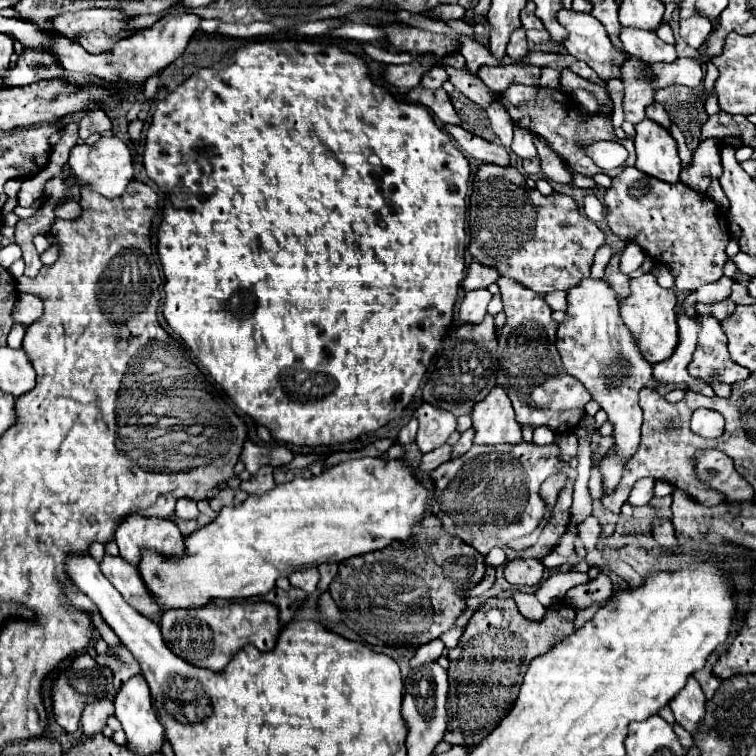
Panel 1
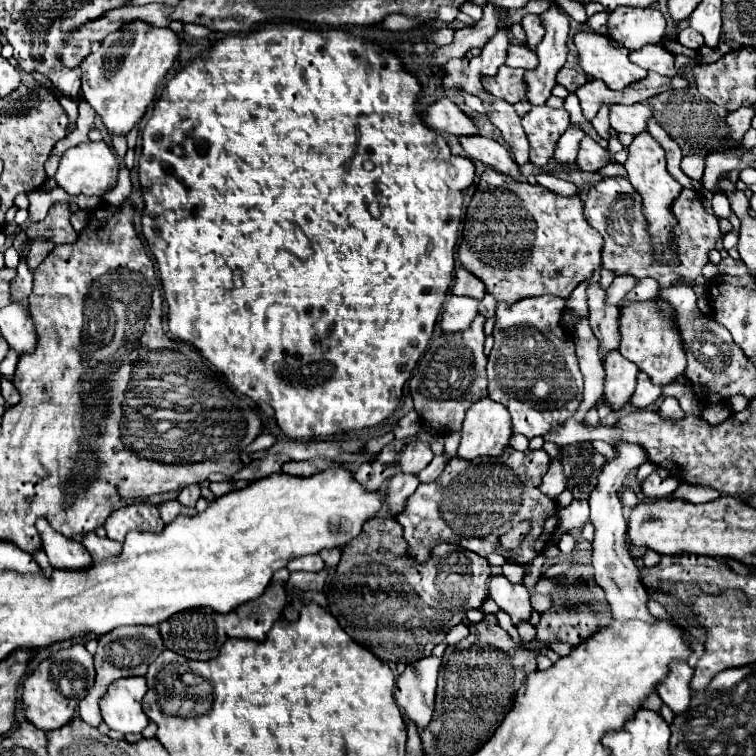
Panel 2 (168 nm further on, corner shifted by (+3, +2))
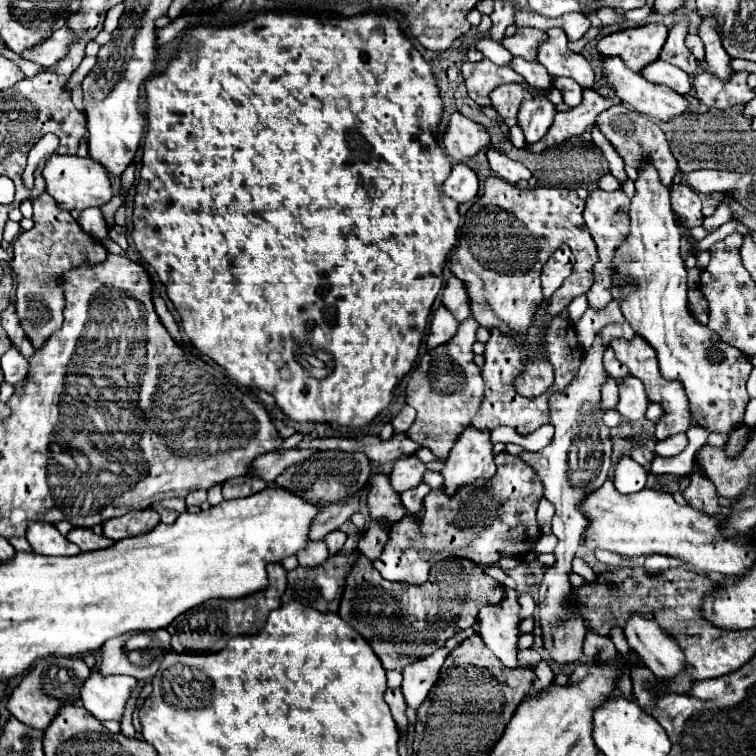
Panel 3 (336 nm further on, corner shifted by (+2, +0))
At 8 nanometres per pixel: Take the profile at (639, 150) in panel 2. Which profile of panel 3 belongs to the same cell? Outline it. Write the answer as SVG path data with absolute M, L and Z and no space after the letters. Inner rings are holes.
M644 160L638 168L638 180L636 180L636 194L630 204L630 234L628 240L618 248L614 256L616 264L616 276L614 276L614 290L612 298L618 300L624 318L630 322L636 334L640 334L648 344L656 350L660 372L666 380L680 380L684 384L686 396L690 400L690 412L692 418L698 420L700 426L712 430L712 432L730 432L734 424L742 422L746 404L750 402L750 396L746 392L746 382L752 370L750 358L740 352L738 348L732 348L730 344L724 344L716 332L702 326L688 310L688 278L686 278L686 266L680 254L680 230L674 222L674 210L670 202L670 188L660 182L660 176L652 164L652 160Z

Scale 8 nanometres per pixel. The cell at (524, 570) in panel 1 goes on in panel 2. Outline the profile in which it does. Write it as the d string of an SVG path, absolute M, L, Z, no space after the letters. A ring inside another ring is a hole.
M493 576L489 582L489 598L495 600L499 610L511 616L511 624L519 626L531 620L531 602L529 590L525 584L511 584L505 576Z

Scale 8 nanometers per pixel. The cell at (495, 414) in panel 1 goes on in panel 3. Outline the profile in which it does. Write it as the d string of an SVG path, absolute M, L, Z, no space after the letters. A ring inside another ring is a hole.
M468 424L458 436L442 468L446 492L452 494L458 486L470 484L476 478L490 480L496 474L492 448L494 444L490 440L490 430L478 430Z

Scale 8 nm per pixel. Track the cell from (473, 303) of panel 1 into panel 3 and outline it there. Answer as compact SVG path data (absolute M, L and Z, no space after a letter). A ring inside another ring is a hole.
M440 306L434 310L432 314L432 322L430 322L430 334L426 338L426 344L430 348L436 348L440 344L446 344L448 340L452 340L458 332L458 320L454 318L454 314L446 308L446 306Z

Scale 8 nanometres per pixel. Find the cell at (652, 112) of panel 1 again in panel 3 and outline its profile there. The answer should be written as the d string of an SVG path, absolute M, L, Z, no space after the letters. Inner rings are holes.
M670 184L670 192L672 192L674 212L682 216L682 222L688 228L700 226L704 220L704 216L700 212L700 208L702 208L700 194L696 190L692 190L688 184Z

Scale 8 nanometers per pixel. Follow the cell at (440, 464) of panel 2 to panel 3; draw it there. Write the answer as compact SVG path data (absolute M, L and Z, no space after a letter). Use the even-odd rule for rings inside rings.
M422 482L420 486L416 486L414 490L406 490L402 492L402 504L408 512L412 514L422 514L422 498L430 492L430 486L426 482Z

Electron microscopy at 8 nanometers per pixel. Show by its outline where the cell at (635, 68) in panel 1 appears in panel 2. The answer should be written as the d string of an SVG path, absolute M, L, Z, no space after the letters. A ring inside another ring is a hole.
M615 104L609 108L609 118L611 118L611 128L615 132L627 132L631 136L637 136L647 130L647 120L651 118L651 108L645 104L631 104L631 106L621 106Z

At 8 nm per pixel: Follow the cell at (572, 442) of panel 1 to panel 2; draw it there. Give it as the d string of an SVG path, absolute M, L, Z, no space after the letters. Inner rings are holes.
M553 460L547 474L543 476L541 482L541 492L549 494L553 500L565 490L565 476L563 476L563 468L561 468L561 460Z

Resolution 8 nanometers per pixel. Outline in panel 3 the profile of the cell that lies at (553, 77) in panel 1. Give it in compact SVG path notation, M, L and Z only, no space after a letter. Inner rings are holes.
M554 78L554 88L562 92L566 106L578 106L582 102L582 88L572 78Z

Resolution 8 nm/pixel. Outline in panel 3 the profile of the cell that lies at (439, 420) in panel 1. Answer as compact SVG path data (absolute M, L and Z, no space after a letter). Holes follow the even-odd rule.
M416 456L400 458L394 464L394 470L390 474L390 484L396 492L404 492L408 488L416 488L422 482L422 476L426 472L426 464Z

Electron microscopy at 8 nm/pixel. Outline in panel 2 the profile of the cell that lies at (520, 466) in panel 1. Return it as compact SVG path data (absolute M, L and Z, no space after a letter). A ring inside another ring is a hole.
M507 448L493 464L477 466L473 462L453 458L435 482L419 484L407 500L405 510L397 516L407 540L407 556L415 564L423 564L431 558L431 550L439 542L449 542L483 558L491 552L499 552L517 564L531 560L531 556L539 554L547 546L557 528L557 506L539 490L549 462L551 460L545 450L519 452L513 448ZM525 520L531 522L531 530L523 538L521 546L517 550L501 548L499 536L509 532L513 524ZM521 556L527 560L517 560Z

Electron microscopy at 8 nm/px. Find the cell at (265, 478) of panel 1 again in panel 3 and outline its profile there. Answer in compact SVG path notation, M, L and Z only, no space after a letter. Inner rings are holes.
M292 448L288 452L282 452L282 454L280 452L264 454L264 456L256 458L256 464L254 464L256 476L260 476L260 478L264 478L266 482L272 484L274 478L280 476L280 472L284 472L284 468L288 468L288 466L292 466L292 464L304 460L304 458L306 456L302 456L302 452L296 450L296 448Z

